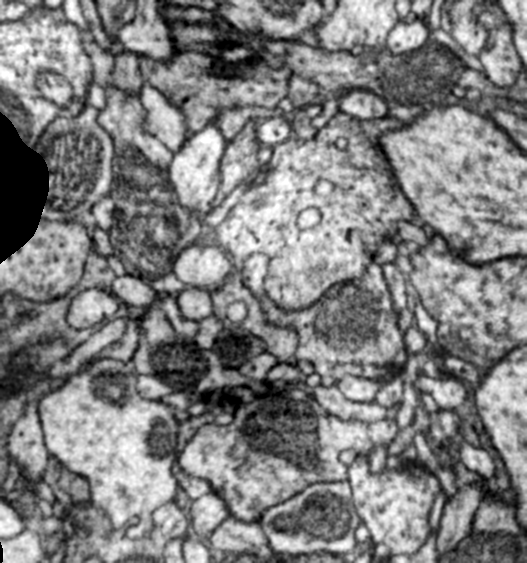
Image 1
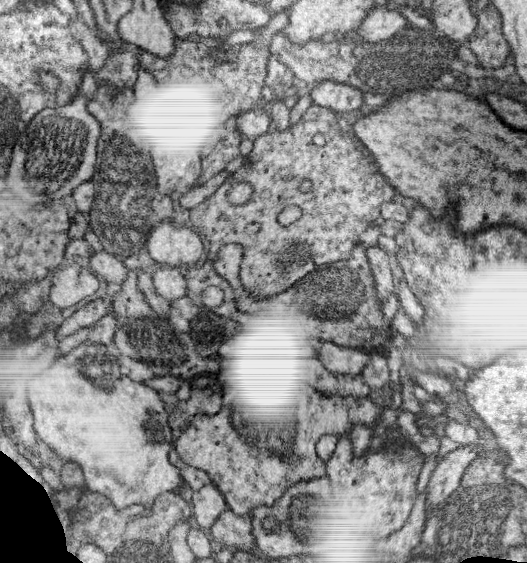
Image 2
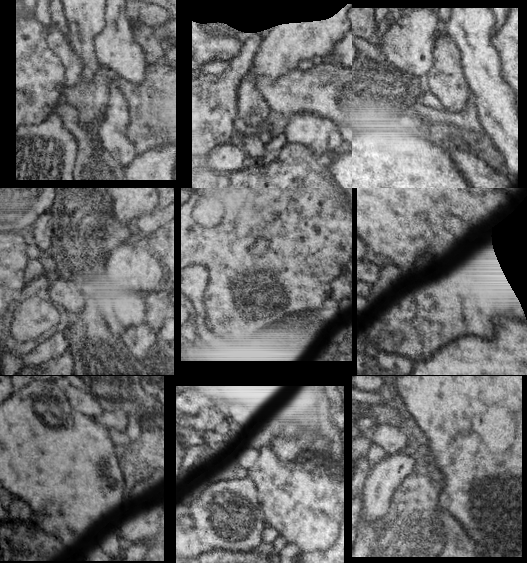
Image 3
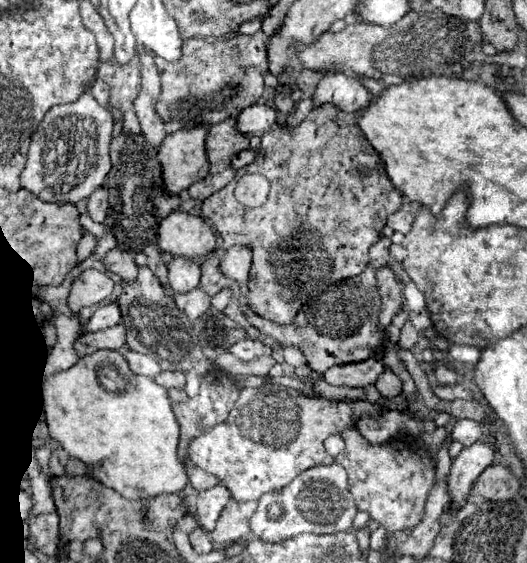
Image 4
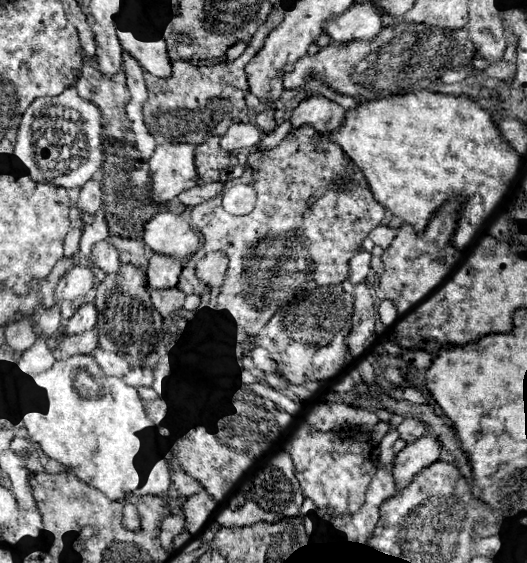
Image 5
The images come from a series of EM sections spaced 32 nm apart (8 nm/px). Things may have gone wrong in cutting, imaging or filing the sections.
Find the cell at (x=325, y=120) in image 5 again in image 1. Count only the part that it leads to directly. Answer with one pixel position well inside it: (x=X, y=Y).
(x=364, y=106)

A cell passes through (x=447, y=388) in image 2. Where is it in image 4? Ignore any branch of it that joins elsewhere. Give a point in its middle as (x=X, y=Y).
(x=447, y=376)

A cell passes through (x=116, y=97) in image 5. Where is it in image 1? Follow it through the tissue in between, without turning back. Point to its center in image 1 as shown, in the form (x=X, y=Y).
(x=127, y=75)

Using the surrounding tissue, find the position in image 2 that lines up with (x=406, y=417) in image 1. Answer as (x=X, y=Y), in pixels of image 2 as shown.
(x=390, y=398)

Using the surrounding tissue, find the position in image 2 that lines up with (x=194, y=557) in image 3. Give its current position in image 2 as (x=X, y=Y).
(x=275, y=557)

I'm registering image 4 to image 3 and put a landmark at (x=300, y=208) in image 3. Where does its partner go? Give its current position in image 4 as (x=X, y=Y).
(x=340, y=180)

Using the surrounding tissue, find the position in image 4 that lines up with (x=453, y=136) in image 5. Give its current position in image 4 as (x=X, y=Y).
(x=467, y=119)

